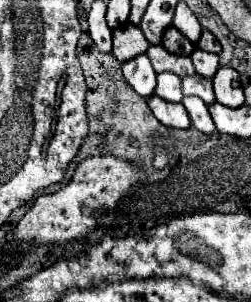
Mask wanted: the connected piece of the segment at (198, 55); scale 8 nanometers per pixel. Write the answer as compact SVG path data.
M195 48L195 52L191 54L191 60L193 60L193 66L195 66L197 74L201 74L203 78L213 78L215 72L217 72L217 68L219 68L217 54L203 52L199 48Z

